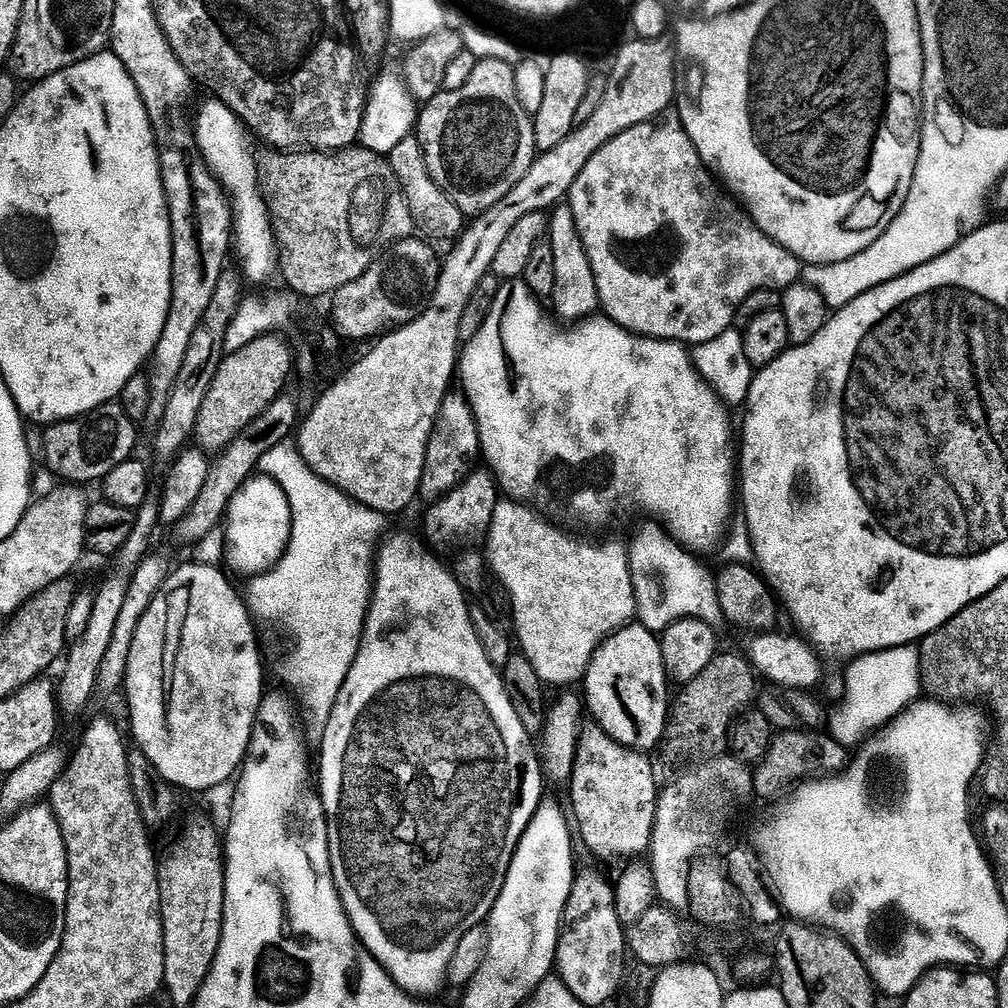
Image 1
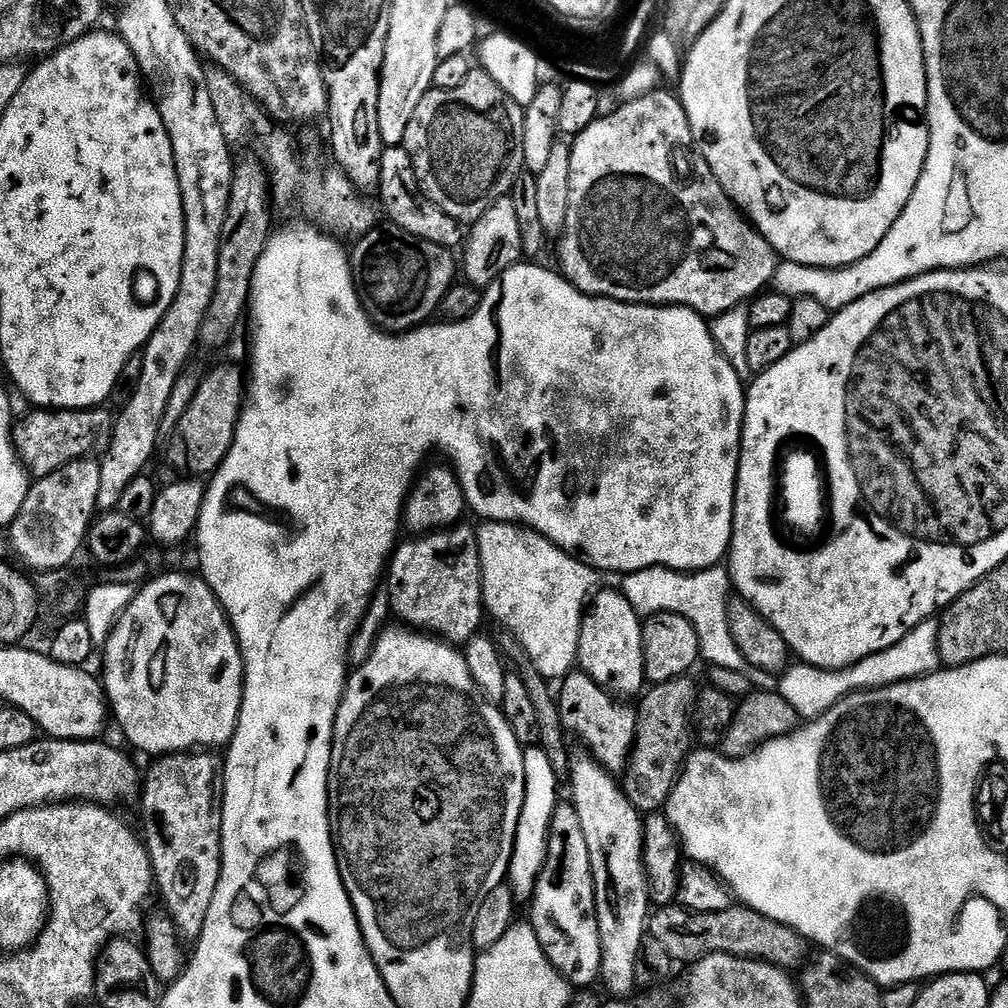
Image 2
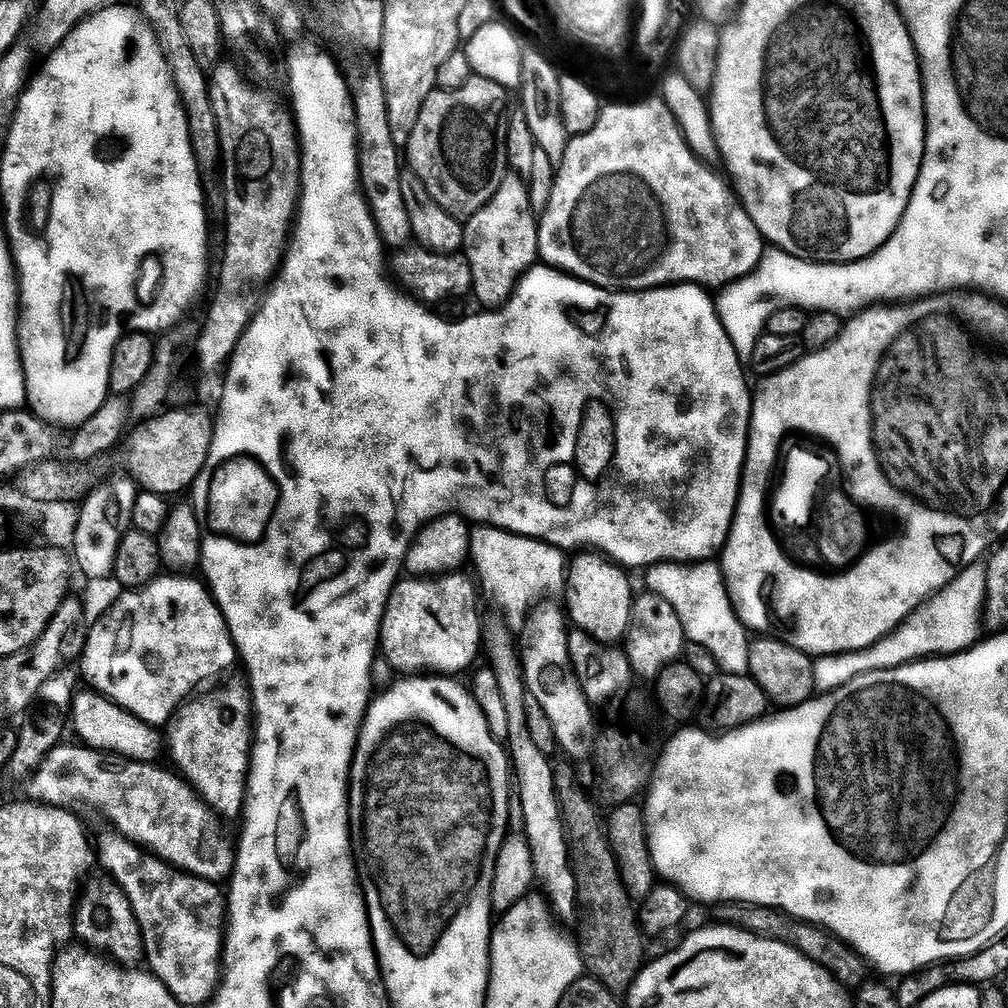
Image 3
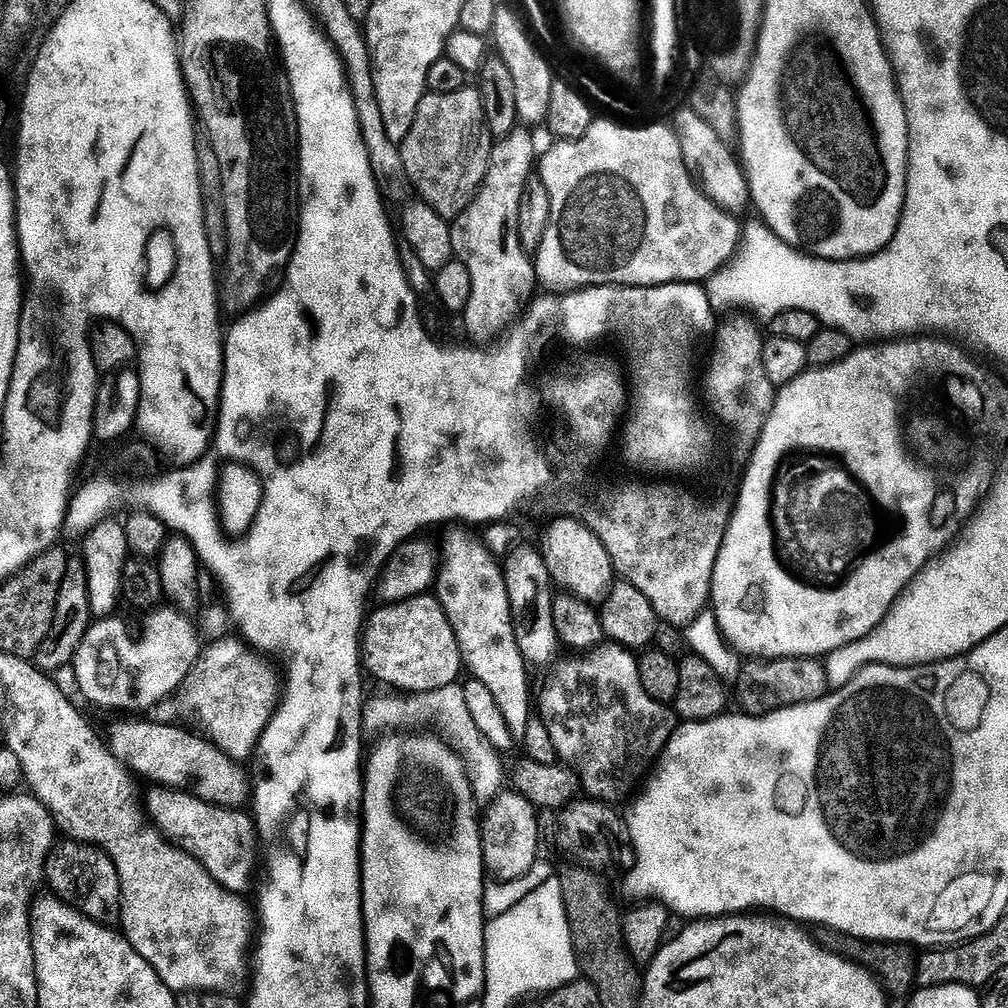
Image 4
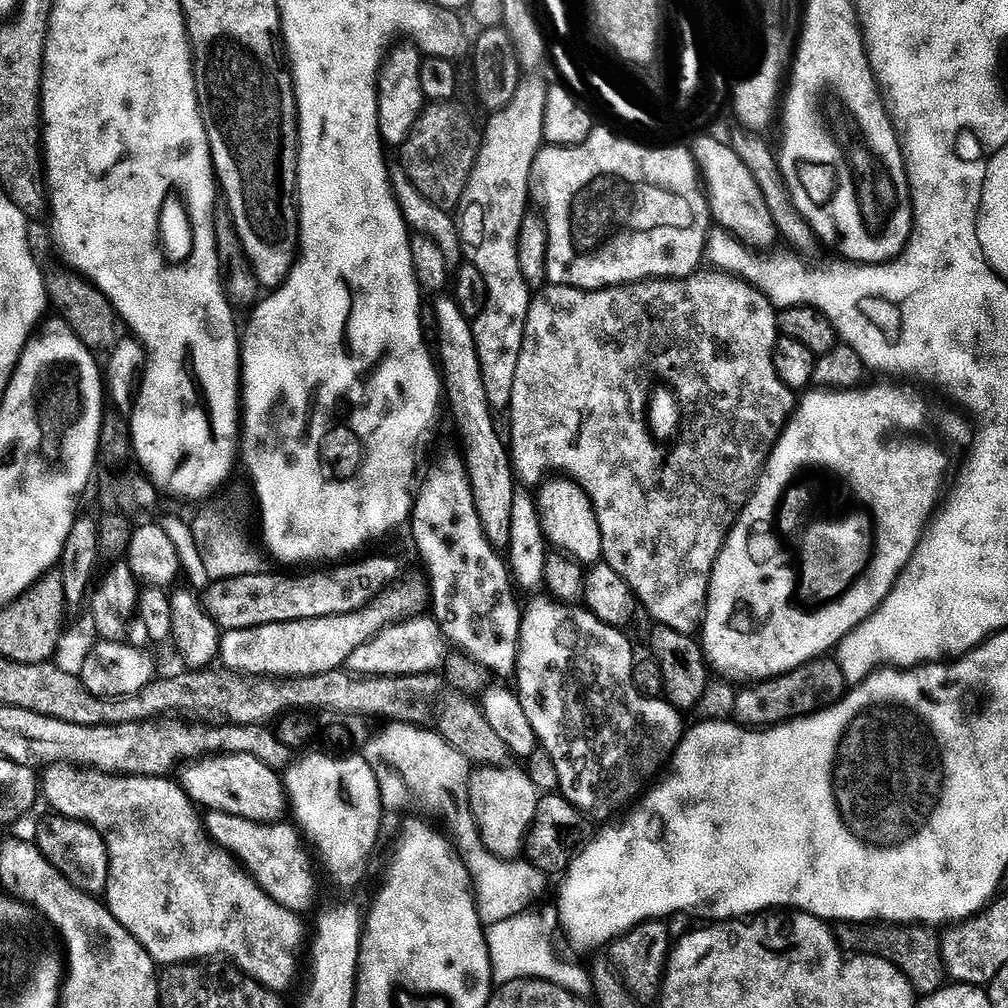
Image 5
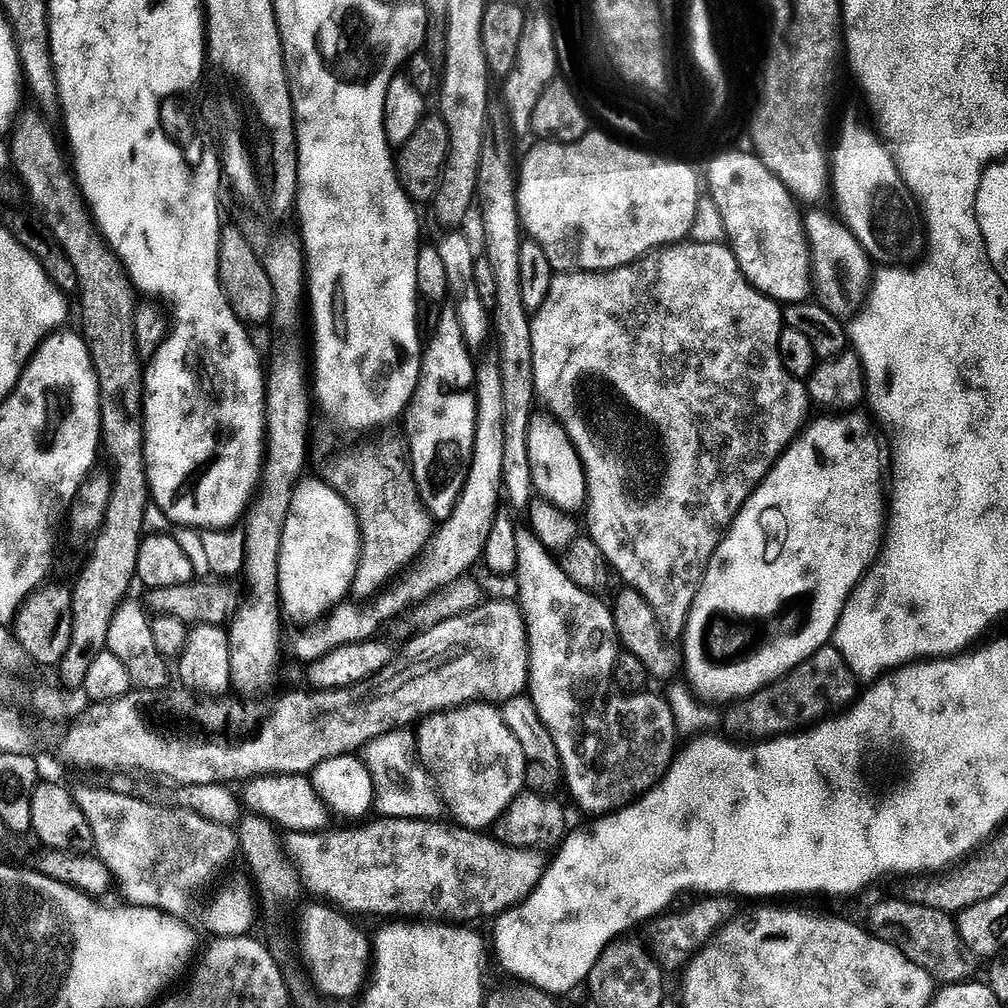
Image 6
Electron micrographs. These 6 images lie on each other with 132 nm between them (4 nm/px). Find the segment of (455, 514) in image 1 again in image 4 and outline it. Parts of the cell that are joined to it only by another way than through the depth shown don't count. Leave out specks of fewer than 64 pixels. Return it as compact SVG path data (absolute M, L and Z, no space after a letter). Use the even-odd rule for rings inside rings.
M425 594L422 596L415 596L409 600L403 600L397 604L384 604L383 606L380 606L380 609L378 609L376 613L375 612L376 609L371 613L370 619L367 621L366 633L362 638L362 660L366 665L367 671L369 668L369 670L372 671L382 683L389 684L389 686L392 687L389 689L399 690L404 694L426 692L430 690L438 690L440 687L450 686L451 684L457 683L457 681L461 679L461 677L459 677L460 668L462 672L462 669L465 667L466 663L464 655L461 652L461 639L458 635L458 628L457 625L452 622L451 618L447 614L447 610L444 609L441 601L437 599L435 595Z

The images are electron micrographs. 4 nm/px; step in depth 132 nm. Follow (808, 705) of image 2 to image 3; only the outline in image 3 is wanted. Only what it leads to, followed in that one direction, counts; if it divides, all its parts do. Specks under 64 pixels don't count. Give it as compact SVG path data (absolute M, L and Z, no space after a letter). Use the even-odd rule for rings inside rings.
M983 567L965 568L952 583L927 600L917 612L913 612L896 631L879 640L874 647L860 652L846 652L838 656L821 656L814 663L816 687L827 694L834 688L848 684L855 676L878 670L890 670L925 658L950 656L967 652L977 643L976 630L986 599L986 572Z

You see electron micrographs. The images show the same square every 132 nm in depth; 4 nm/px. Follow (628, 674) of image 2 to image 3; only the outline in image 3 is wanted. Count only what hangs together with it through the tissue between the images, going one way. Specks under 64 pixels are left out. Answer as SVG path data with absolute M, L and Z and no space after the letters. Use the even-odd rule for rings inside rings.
M580 554L576 561L571 561L566 592L572 601L568 604L567 615L581 629L583 635L601 642L620 642L628 635L634 591L628 581L629 573L623 567L600 554ZM628 575L628 576L627 576ZM620 640L620 641L616 641Z

